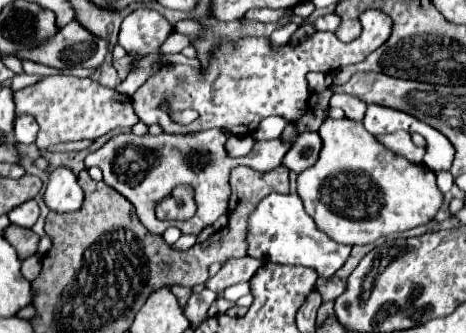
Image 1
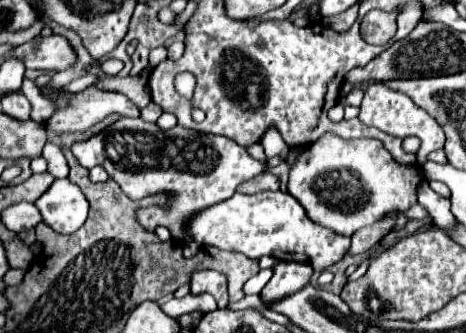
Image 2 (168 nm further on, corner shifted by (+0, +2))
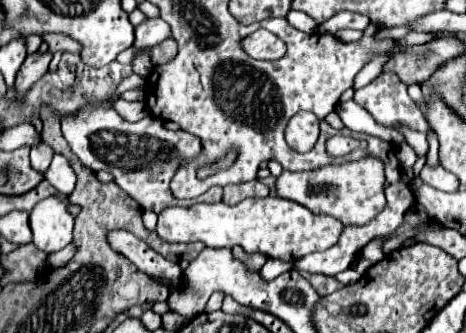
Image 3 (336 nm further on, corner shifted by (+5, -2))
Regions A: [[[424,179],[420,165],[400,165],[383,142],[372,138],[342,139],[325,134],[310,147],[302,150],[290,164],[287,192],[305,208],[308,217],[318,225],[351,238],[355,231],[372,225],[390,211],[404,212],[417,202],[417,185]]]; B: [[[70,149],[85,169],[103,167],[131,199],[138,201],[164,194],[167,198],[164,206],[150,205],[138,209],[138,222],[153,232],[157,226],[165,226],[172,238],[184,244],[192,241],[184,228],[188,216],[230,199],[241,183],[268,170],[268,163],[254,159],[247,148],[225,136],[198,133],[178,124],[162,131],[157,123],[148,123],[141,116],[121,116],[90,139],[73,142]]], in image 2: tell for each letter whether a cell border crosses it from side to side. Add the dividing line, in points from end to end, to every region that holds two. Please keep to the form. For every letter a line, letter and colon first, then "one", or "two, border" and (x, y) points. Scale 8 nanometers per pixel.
A: one
B: one

